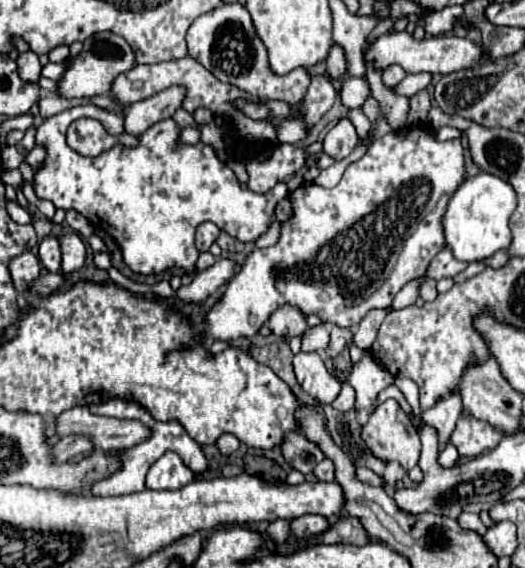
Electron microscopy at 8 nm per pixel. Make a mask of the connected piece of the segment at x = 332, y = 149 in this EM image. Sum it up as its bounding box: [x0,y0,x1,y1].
[324,118,358,160]

